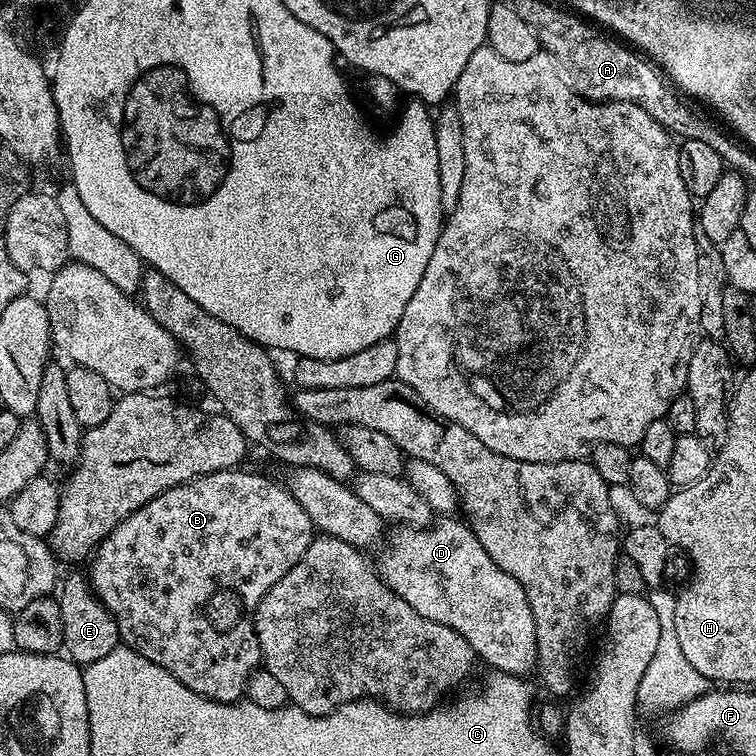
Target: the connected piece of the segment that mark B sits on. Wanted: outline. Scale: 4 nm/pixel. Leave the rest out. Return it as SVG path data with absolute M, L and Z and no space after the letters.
M233 470L206 474L158 494L158 498L154 498L150 502L146 502L146 506L134 510L134 514L130 514L130 518L123 520L106 539L101 540L90 560L92 590L118 622L123 647L142 654L142 658L150 658L150 662L162 666L162 670L170 670L170 674L174 674L174 678L178 678L178 682L182 682L182 686L194 690L194 694L202 694L214 702L223 704L235 704L247 693L248 679L262 664L258 638L250 613L256 609L260 599L274 586L274 582L278 582L278 578L282 578L282 574L286 574L286 570L290 570L290 566L294 566L294 562L298 562L298 558L302 558L302 554L306 554L306 546L310 546L314 535L314 529L306 510L302 510L302 506L298 506L298 502L290 495L283 483L275 484L268 476L259 476L256 472L244 471Z

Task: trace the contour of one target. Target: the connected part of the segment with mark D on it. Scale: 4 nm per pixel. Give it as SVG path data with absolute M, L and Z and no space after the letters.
M456 518L437 519L427 528L393 527L386 540L388 549L378 559L380 577L394 594L398 594L398 598L402 598L402 602L414 606L422 618L430 618L430 622L450 626L450 630L462 634L477 657L489 664L489 669L527 677L528 671L531 673L536 666L536 635L534 614L530 611L526 590L522 590L522 586L518 586L518 582L514 582L514 578L510 578L510 574L506 574L486 550L482 550L482 542L478 542L463 519L452 519Z

